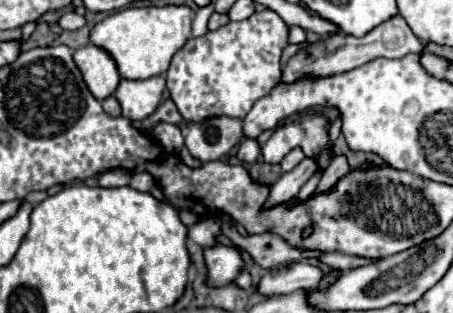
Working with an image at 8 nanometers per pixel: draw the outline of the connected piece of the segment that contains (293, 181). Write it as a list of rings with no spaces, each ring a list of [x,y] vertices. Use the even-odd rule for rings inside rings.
[[[305,157],[293,171],[283,173],[281,179],[277,183],[273,183],[273,187],[271,187],[267,207],[277,205],[277,203],[285,203],[285,201],[297,197],[299,189],[315,175],[315,171],[317,171],[317,159]]]

